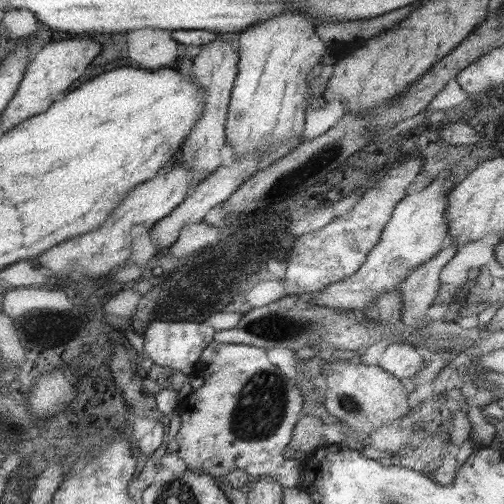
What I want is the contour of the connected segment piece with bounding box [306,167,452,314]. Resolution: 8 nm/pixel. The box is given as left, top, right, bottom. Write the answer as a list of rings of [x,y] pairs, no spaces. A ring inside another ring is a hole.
[[[446,167],[444,172],[432,177],[428,187],[399,201],[391,220],[380,234],[380,241],[372,248],[366,262],[352,274],[353,276],[329,285],[323,292],[312,294],[306,299],[322,307],[361,314],[374,297],[390,292],[408,277],[410,271],[436,256],[445,247],[448,239],[446,210],[451,190],[447,185],[451,177],[450,168]]]

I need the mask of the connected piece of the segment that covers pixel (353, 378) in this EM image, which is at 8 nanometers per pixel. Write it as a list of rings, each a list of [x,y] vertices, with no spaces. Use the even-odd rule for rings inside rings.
[[[356,360],[349,364],[346,361],[335,361],[324,365],[324,372],[326,373],[325,406],[328,412],[361,436],[372,436],[376,430],[391,424],[394,419],[400,419],[404,413],[411,413],[410,390],[404,382],[382,369],[380,365],[367,365],[363,361]]]

